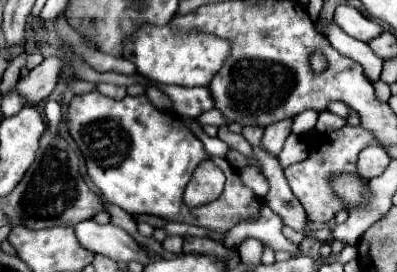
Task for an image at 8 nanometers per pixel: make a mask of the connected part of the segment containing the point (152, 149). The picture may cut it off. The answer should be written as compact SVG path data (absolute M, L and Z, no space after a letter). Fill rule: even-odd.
M95 90L75 96L69 104L69 134L81 148L87 174L101 190L101 196L129 214L153 214L167 222L201 226L209 230L211 240L221 244L235 224L259 218L261 200L241 182L233 164L225 158L211 158L201 140L175 114L157 110L145 94L113 100ZM203 160L213 160L223 170L227 178L225 190L219 200L189 208L183 202L183 192L193 170Z

